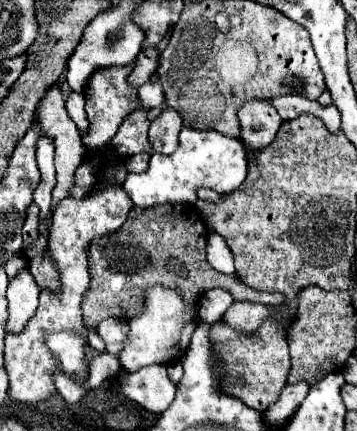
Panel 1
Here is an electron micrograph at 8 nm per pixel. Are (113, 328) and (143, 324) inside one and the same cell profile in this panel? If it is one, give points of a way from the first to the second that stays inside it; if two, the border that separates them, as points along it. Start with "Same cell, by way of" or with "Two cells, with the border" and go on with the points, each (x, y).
Two cells, with the border (118, 358), (120, 356), (120, 353), (122, 352), (123, 346), (125, 345), (125, 340), (128, 338), (128, 321)

